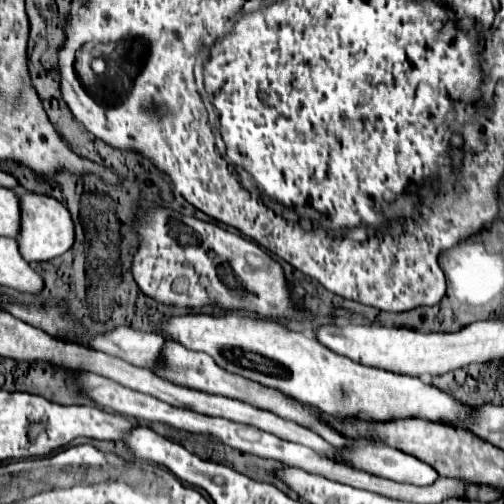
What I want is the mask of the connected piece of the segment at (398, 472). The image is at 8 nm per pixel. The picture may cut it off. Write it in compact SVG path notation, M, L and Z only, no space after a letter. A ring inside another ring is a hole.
M353 443L347 447L335 449L335 453L349 463L351 467L385 477L397 483L411 483L411 485L431 485L437 481L437 471L427 465L425 461L401 453L399 449L373 445L373 443Z

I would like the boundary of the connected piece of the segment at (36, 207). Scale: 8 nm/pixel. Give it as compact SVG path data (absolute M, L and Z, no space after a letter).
M23 193L19 195L19 207L21 207L21 229L17 235L19 243L19 253L25 261L49 261L57 255L63 255L75 239L73 231L73 221L63 203L49 195L39 195L39 193Z

